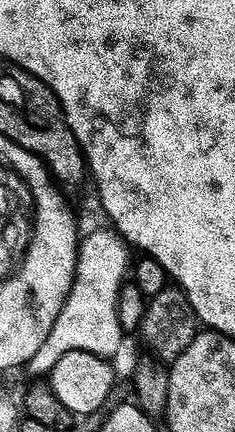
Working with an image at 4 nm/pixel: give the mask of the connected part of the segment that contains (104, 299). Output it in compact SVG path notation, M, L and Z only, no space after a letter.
M112 227L97 228L89 237L80 241L77 249L77 269L73 285L51 326L51 334L35 350L29 359L27 371L33 378L44 377L71 350L87 350L96 356L112 357L112 352L121 344L123 333L119 326L117 299L122 284L126 283L131 268L130 245L124 236Z

